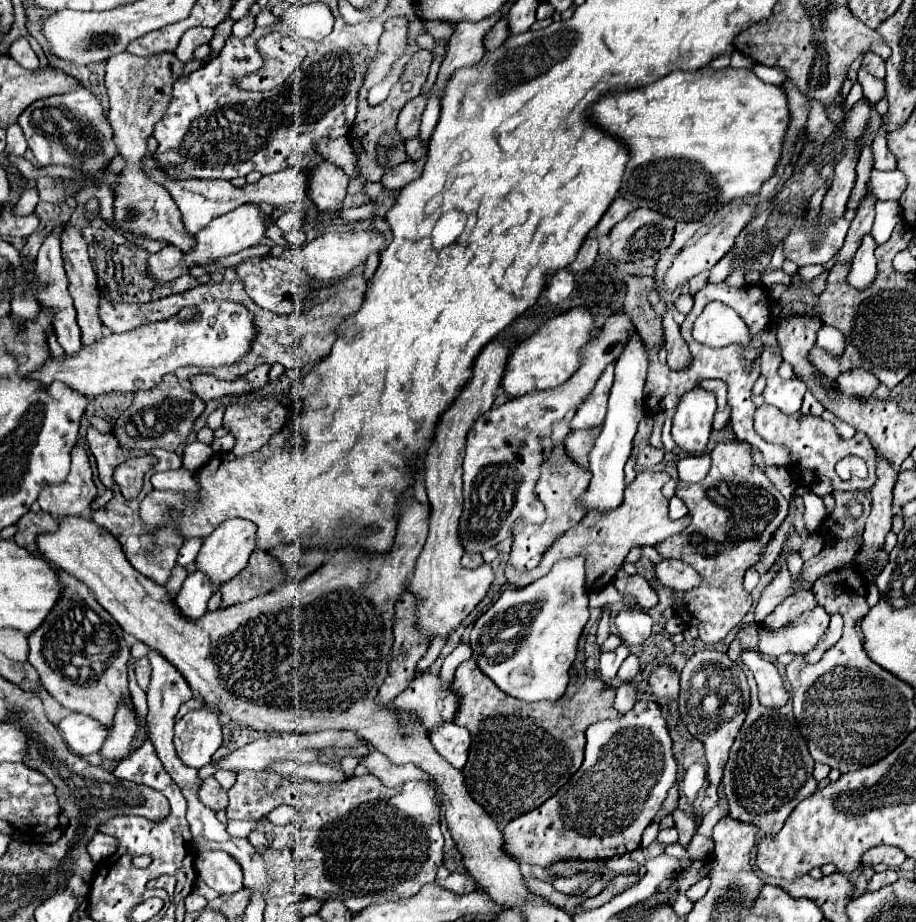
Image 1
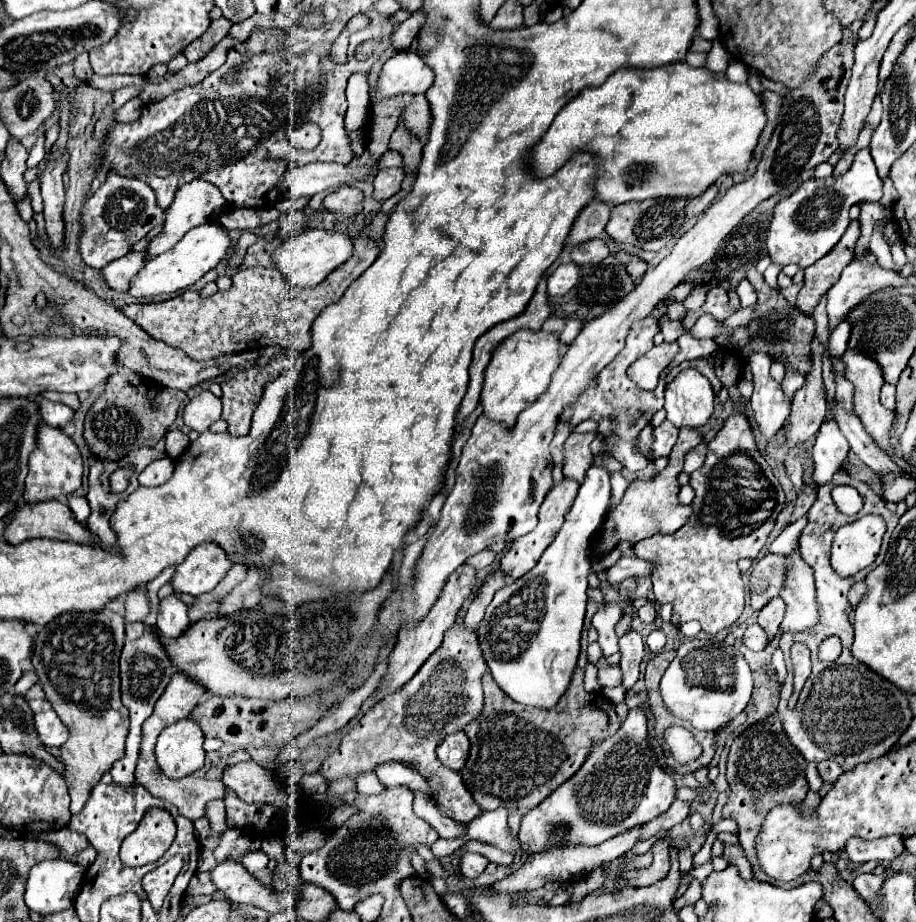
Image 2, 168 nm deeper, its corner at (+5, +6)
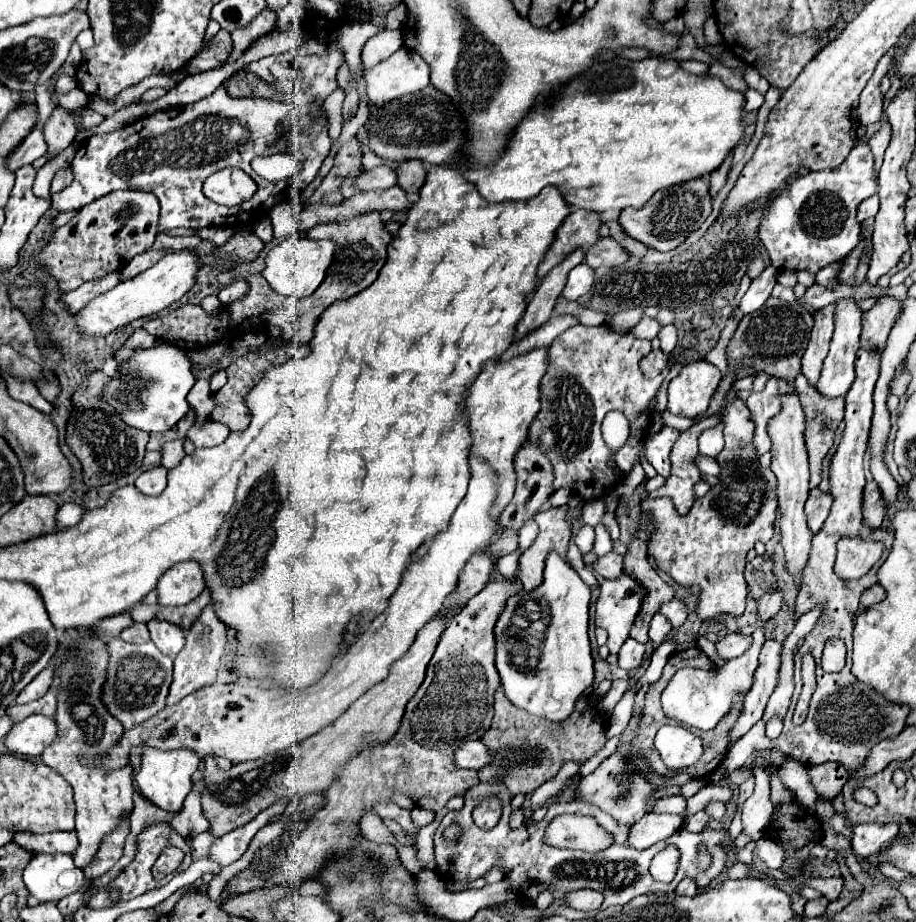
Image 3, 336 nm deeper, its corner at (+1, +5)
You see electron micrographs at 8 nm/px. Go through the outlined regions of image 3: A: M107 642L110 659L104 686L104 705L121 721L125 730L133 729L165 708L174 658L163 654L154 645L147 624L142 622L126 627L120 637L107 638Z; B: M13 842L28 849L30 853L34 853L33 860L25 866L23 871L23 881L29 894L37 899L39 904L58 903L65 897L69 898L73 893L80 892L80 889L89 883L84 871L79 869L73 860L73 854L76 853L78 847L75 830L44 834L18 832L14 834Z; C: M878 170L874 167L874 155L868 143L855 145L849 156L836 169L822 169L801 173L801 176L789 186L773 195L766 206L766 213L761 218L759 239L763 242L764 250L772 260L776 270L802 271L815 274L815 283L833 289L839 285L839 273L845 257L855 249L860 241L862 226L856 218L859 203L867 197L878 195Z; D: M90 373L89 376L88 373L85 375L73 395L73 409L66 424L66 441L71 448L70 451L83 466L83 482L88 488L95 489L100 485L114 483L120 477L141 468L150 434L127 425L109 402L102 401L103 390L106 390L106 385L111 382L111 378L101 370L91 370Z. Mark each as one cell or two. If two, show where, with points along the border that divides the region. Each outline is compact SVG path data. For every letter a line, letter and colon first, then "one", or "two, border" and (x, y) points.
A: two, border (120, 636), (128, 642), (134, 643), (150, 640)
B: two, border (34, 854), (41, 852), (72, 854)
C: two, border (842, 261), (829, 263), (816, 274)
D: one

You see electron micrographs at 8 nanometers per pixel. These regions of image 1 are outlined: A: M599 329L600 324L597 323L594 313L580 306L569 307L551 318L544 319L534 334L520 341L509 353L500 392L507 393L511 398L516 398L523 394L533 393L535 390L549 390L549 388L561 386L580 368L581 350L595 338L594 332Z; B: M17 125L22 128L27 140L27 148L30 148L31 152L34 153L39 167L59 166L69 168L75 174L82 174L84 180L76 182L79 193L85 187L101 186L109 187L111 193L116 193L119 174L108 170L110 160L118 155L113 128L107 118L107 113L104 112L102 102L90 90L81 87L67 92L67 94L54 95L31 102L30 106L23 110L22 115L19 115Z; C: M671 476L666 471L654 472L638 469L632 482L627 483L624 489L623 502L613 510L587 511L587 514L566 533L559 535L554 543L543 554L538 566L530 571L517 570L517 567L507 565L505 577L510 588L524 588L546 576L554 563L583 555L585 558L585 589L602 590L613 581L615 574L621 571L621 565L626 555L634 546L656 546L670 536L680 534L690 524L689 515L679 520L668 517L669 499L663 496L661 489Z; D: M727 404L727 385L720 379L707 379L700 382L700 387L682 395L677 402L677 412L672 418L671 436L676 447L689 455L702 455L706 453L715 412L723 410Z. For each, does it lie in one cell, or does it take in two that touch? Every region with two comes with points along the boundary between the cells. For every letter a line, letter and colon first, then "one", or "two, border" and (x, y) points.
A: one
B: one
C: one
D: two, border (699, 387), (713, 395), (717, 408)

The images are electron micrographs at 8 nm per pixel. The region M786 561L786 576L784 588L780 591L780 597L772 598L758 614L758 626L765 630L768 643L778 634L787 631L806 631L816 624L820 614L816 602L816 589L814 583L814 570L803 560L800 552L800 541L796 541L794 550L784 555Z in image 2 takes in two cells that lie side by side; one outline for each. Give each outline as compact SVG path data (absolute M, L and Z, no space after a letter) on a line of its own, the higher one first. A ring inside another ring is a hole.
M799 540L794 550L784 557L786 576L780 598L785 602L786 611L780 631L806 631L816 624L820 614L816 602L814 570L803 560Z
M776 597L769 600L764 608L761 608L758 614L758 626L765 630L768 636L768 643L780 632L784 614L786 611L785 602L782 598Z

